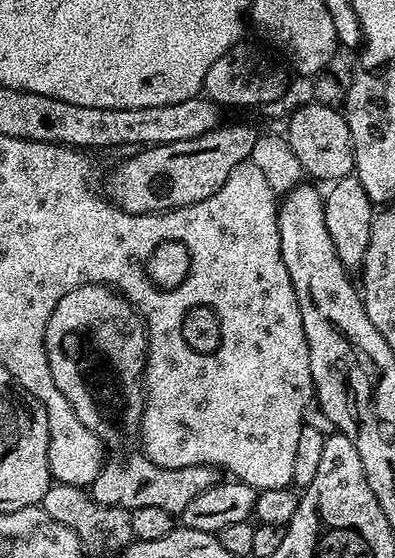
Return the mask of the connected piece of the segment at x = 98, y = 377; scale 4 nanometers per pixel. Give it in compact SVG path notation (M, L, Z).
M83 284L78 286L78 290L70 290L70 294L66 294L66 298L62 298L58 306L54 306L54 314L50 314L44 345L48 351L48 365L54 386L62 390L62 398L66 398L74 414L78 414L78 422L82 422L86 430L94 433L104 446L104 465L100 468L98 478L94 478L90 486L90 495L96 501L129 510L138 506L158 506L158 510L178 514L186 510L186 506L190 506L190 502L194 502L194 498L198 498L202 490L210 490L210 486L221 483L221 469L212 468L209 464L163 468L152 463L152 459L141 450L141 441L136 439L140 435L140 420L137 417L120 416L120 408L140 410L144 407L146 357L149 355L150 345L143 316L136 305L121 296L115 287L107 284Z

